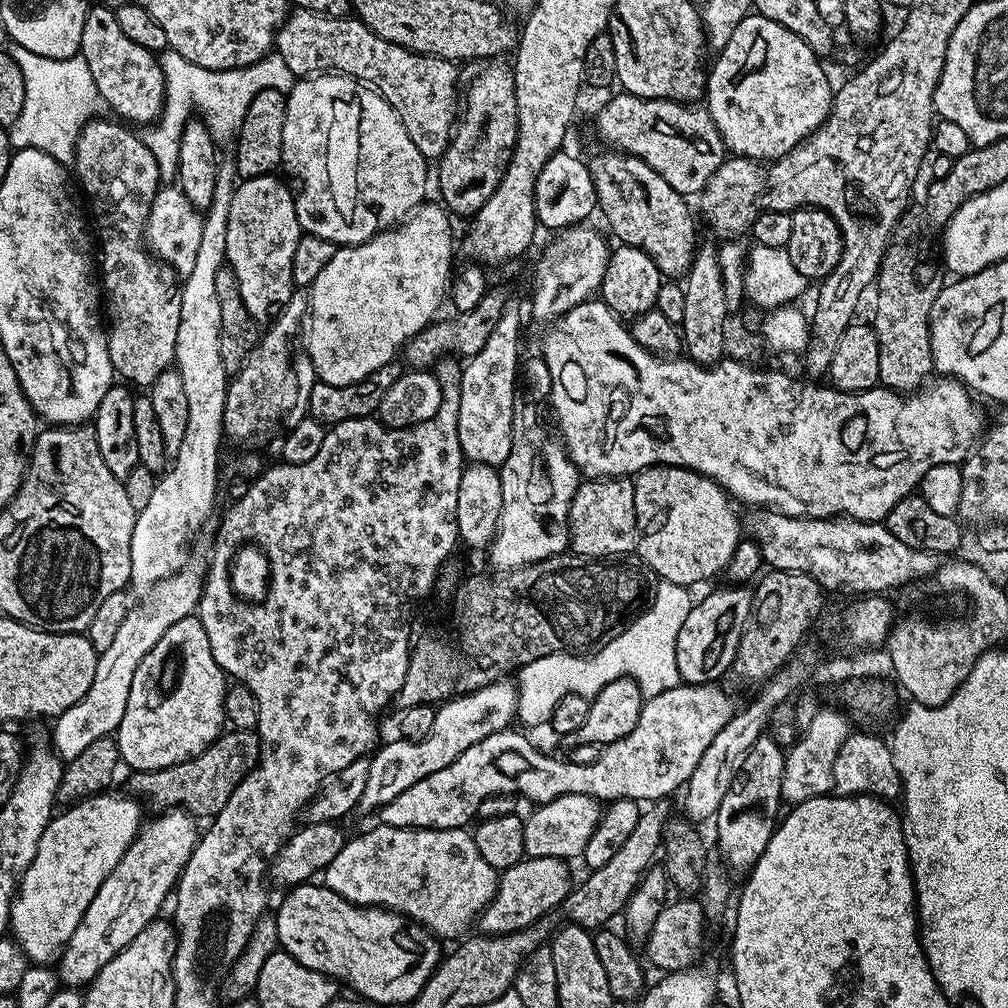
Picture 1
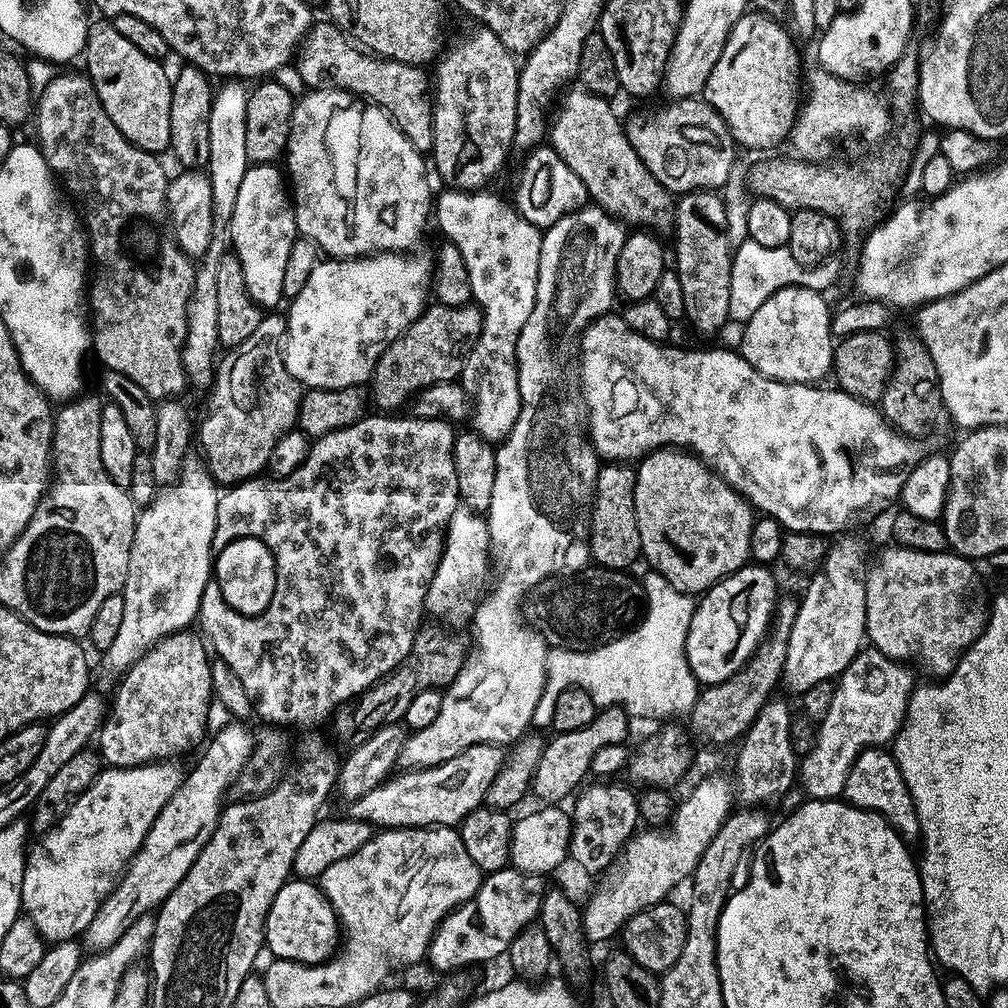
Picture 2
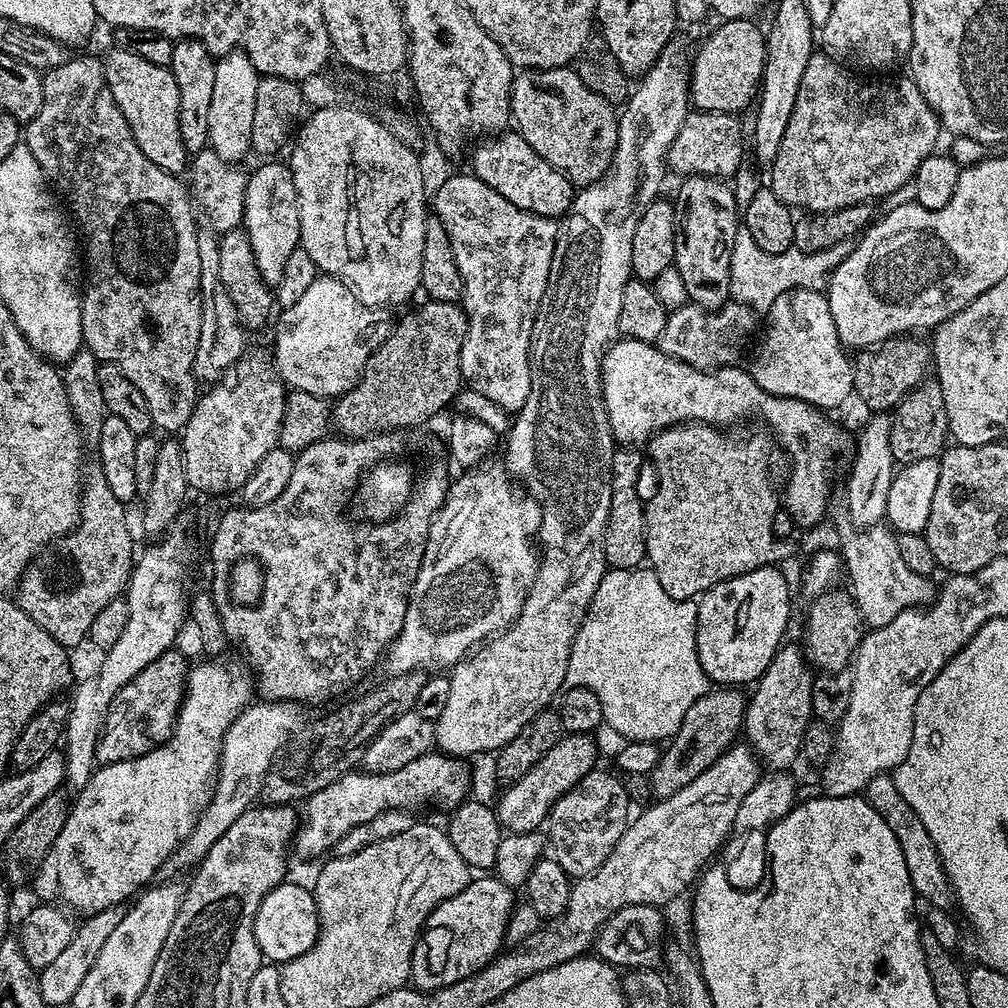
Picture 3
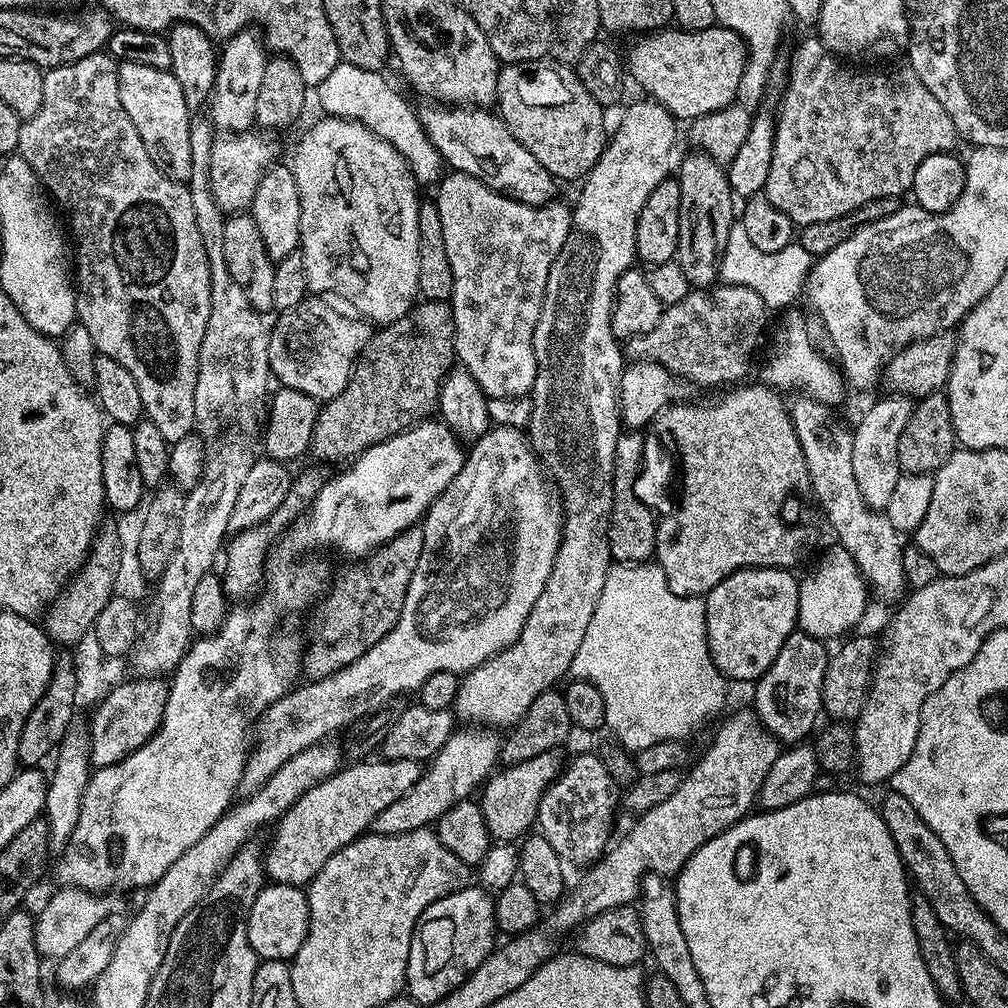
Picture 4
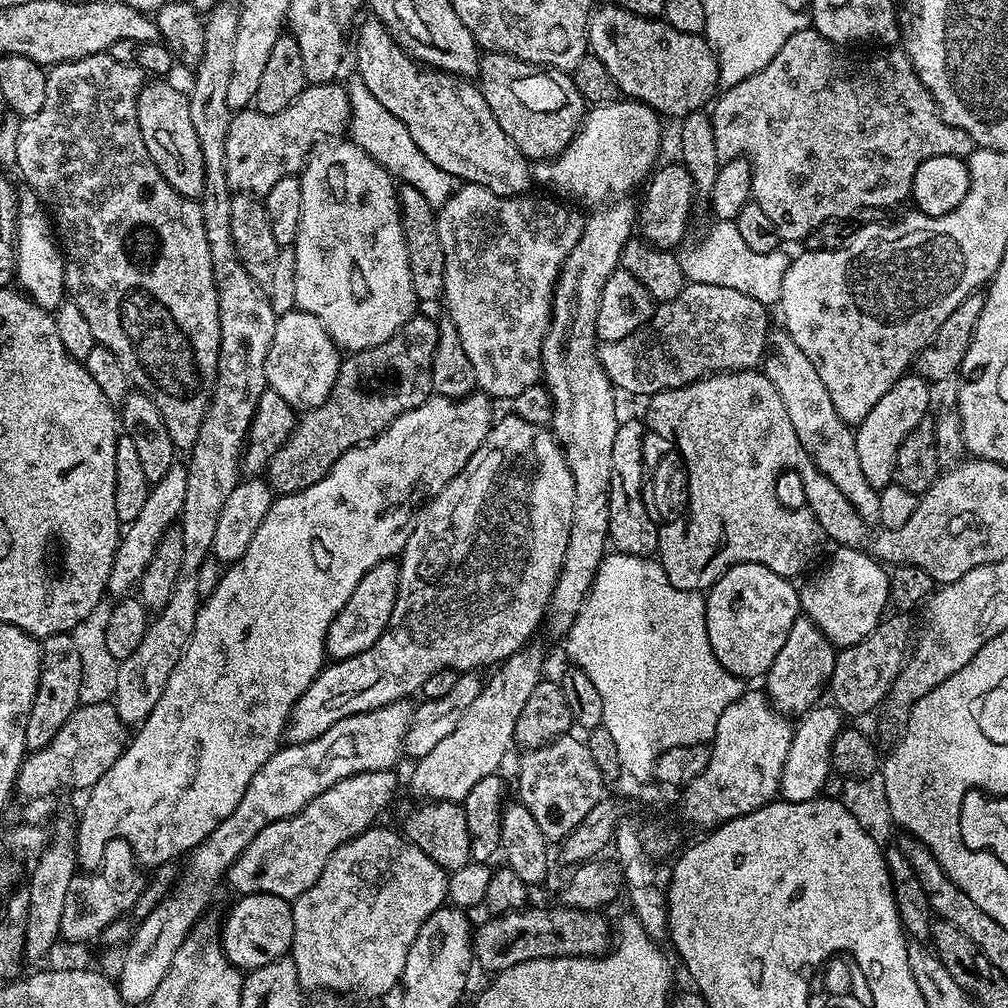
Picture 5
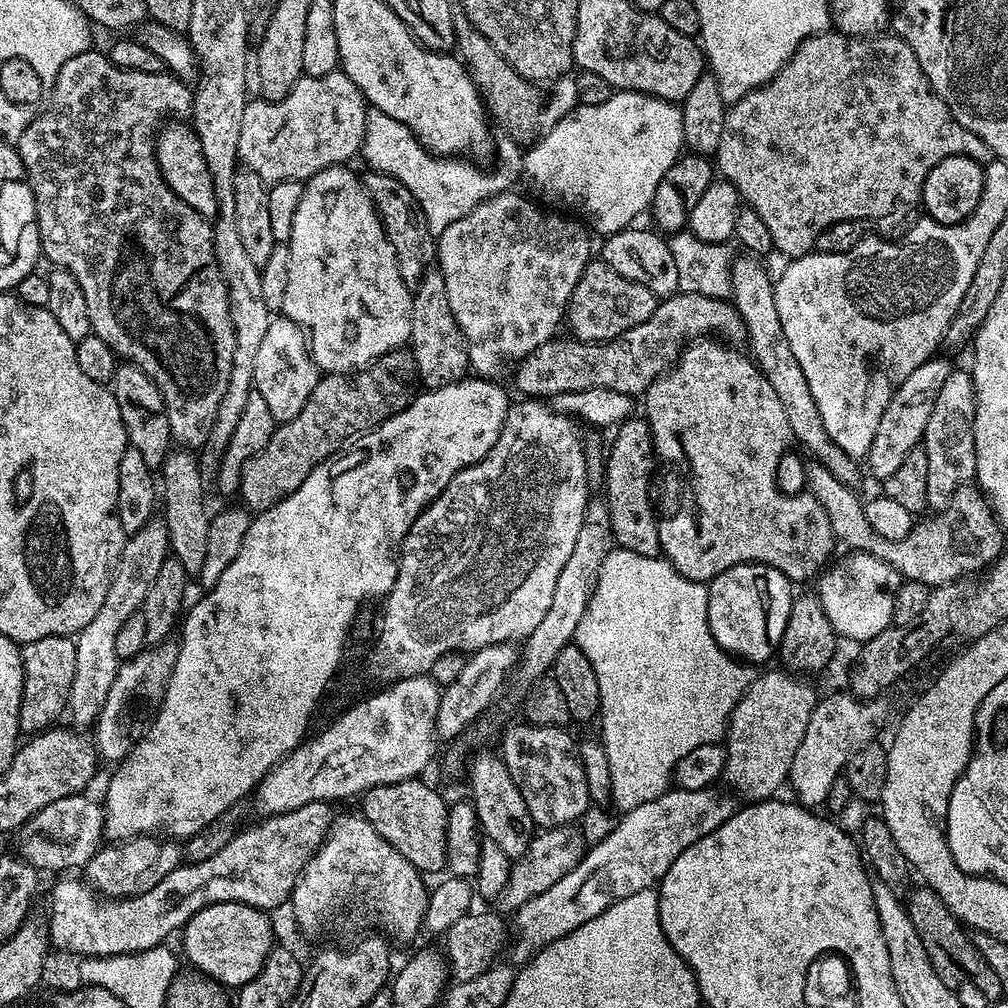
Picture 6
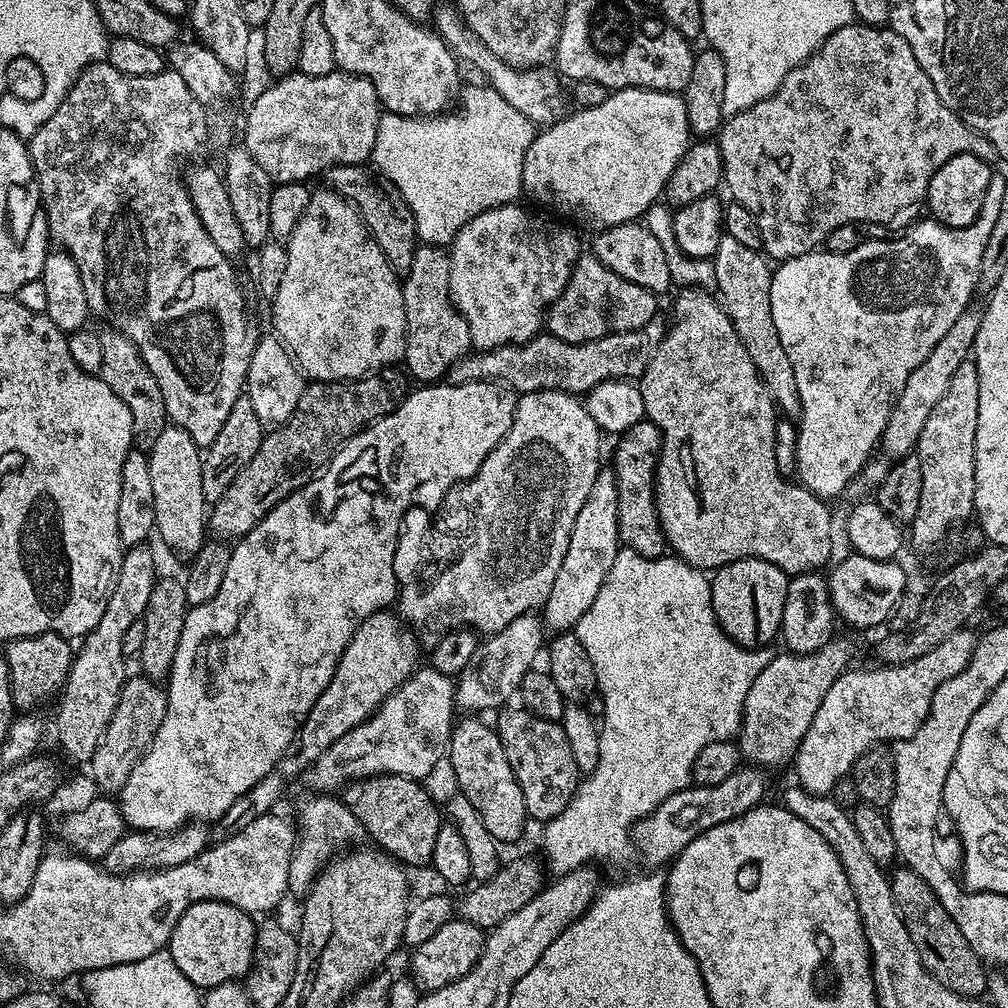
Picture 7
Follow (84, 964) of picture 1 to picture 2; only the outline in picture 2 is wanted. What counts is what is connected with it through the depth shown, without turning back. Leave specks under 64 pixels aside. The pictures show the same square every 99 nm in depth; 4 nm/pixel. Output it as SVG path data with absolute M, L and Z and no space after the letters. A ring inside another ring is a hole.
M228 723L232 724L226 725L212 741L207 741L208 749L201 754L200 761L192 769L187 769L178 790L170 802L162 806L154 826L150 826L140 851L124 869L123 876L116 881L116 887L100 903L100 908L82 937L83 943L88 948L92 947L93 953L105 952L114 946L114 942L118 942L118 938L122 938L122 934L126 934L133 920L159 909L174 886L186 878L186 870L194 866L198 854L202 854L202 846L210 842L210 834L214 834L220 821L224 795L231 784L233 787L239 781L240 771L252 756L257 741L257 737L252 736L251 730L247 728L247 723Z

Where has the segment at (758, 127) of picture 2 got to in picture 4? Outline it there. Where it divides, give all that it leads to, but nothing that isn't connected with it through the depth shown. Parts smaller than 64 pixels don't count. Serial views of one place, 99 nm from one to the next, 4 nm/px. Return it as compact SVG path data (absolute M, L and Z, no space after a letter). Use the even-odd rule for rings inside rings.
M668 26L663 30L650 32L626 52L626 72L645 88L649 97L655 98L680 122L691 122L711 112L727 108L737 99L740 91L740 73L746 59L742 41L729 28L713 26L700 32L687 32Z

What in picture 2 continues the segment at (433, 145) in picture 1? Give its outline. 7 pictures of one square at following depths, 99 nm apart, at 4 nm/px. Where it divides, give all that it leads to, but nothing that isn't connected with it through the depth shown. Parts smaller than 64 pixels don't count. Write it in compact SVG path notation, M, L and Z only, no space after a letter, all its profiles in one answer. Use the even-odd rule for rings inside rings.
M331 22L313 23L299 49L298 67L305 86L331 81L335 87L378 105L392 117L402 134L406 134L406 138L420 153L431 153L432 94L430 76L424 73L427 71L423 67L375 55L353 43L341 25Z

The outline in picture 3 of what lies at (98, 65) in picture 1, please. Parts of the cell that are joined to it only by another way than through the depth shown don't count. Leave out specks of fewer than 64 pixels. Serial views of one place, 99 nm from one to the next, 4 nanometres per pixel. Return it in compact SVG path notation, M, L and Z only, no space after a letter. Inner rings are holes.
M113 47L108 57L103 57L104 77L118 102L118 110L126 118L134 142L154 166L173 174L180 174L189 167L190 153L180 141L178 130L178 82L174 82L171 68L154 66L129 48Z

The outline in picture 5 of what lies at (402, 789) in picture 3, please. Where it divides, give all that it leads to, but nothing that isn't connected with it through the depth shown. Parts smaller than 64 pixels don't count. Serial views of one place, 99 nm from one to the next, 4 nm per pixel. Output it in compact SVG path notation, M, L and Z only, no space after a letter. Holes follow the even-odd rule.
M395 771L386 772L359 772L350 778L342 778L334 786L327 788L318 798L314 798L298 814L294 814L288 820L279 820L254 838L250 846L239 858L234 861L226 873L227 883L232 883L232 888L236 894L249 896L250 894L274 894L278 898L286 901L293 901L297 896L301 896L322 874L326 862L334 854L334 850L341 848L346 841L353 840L355 836L360 836L377 823L376 815L387 806L392 800L392 795L396 792Z

